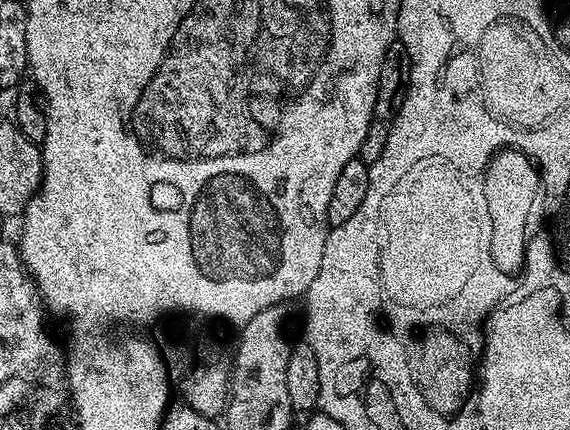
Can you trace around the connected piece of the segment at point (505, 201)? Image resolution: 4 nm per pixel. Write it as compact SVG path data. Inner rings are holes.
M504 153L500 155L486 181L486 193L488 193L488 205L494 219L494 237L492 237L492 251L494 259L502 269L514 269L518 263L529 263L529 259L522 259L522 231L524 231L524 217L528 213L528 207L532 203L536 189L536 177L530 169L530 165L516 153Z

